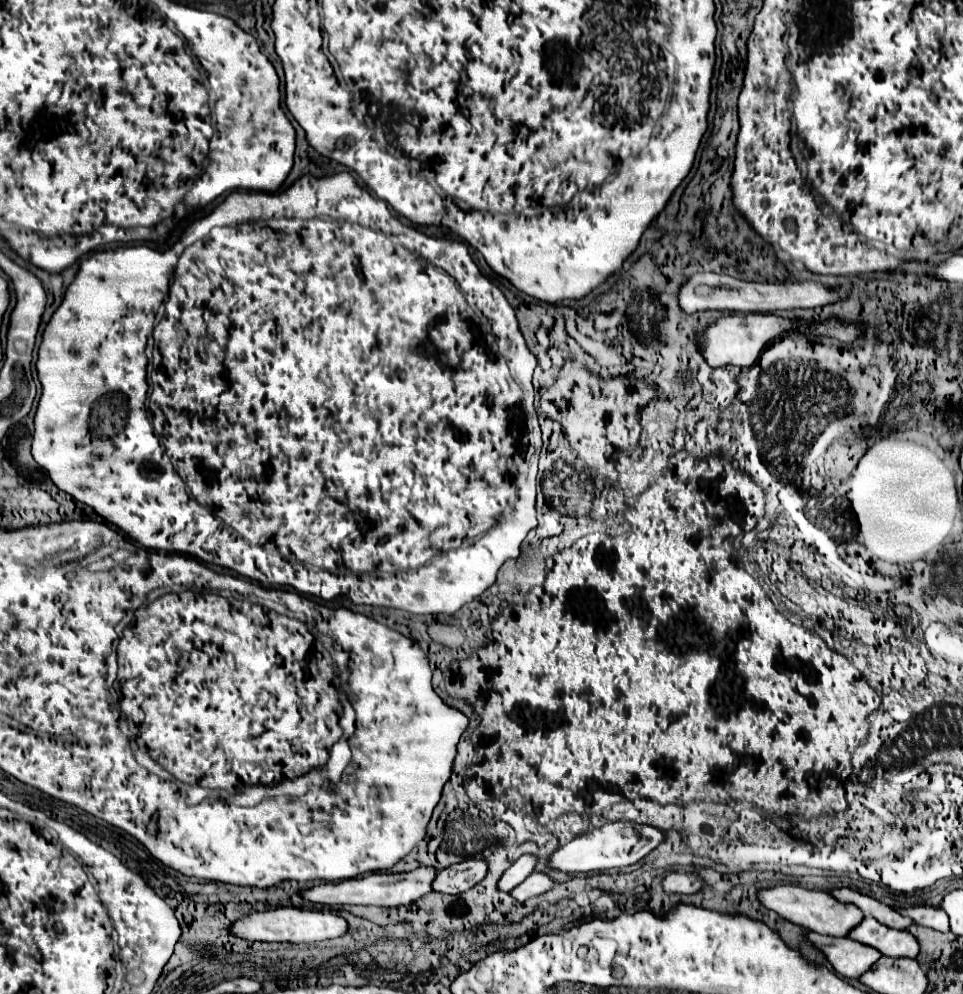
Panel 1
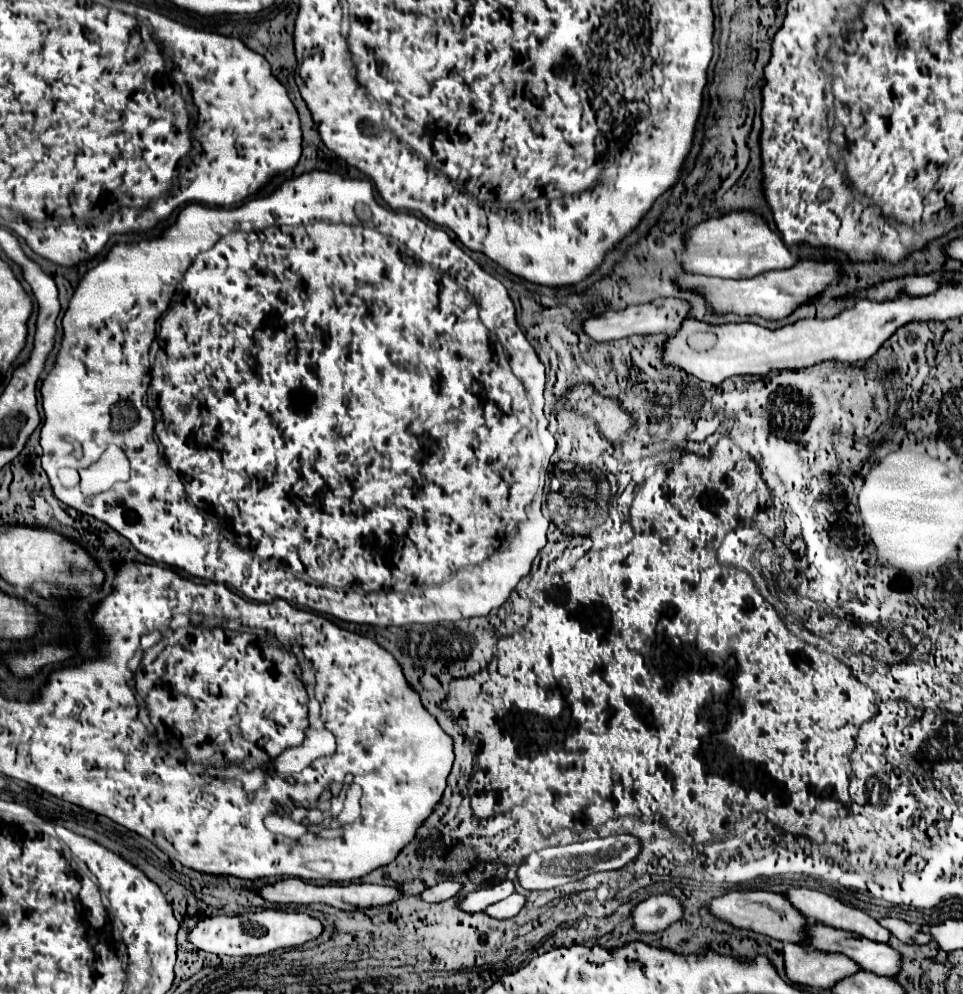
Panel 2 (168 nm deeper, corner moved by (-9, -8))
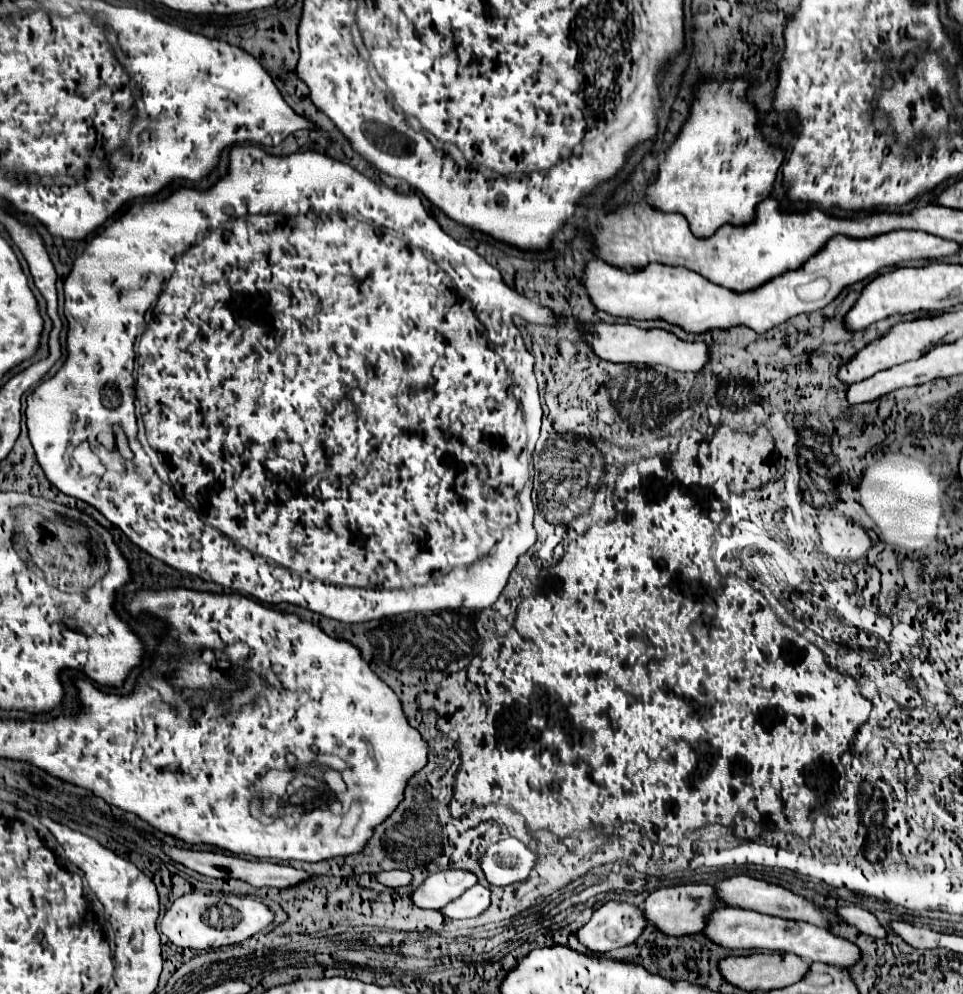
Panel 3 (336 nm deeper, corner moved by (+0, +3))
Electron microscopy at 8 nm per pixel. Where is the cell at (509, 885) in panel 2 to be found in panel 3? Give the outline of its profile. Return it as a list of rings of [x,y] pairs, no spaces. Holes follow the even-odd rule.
[[[437,871],[429,875],[419,887],[413,887],[409,893],[415,907],[421,909],[441,909],[451,901],[451,897],[459,897],[463,889],[469,889],[477,883],[477,877],[469,871]]]

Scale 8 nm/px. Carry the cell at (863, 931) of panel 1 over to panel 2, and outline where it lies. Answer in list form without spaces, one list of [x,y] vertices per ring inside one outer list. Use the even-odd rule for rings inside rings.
[[[824,924],[810,926],[808,936],[810,940],[802,942],[804,946],[812,944],[820,950],[842,952],[848,958],[858,960],[862,970],[876,972],[880,976],[896,976],[902,970],[902,954],[886,942],[874,942],[864,936]]]

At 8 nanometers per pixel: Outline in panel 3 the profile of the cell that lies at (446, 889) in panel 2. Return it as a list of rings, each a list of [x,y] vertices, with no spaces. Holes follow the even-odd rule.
[[[379,871],[375,873],[375,879],[387,887],[405,887],[411,883],[411,873],[403,871]]]

